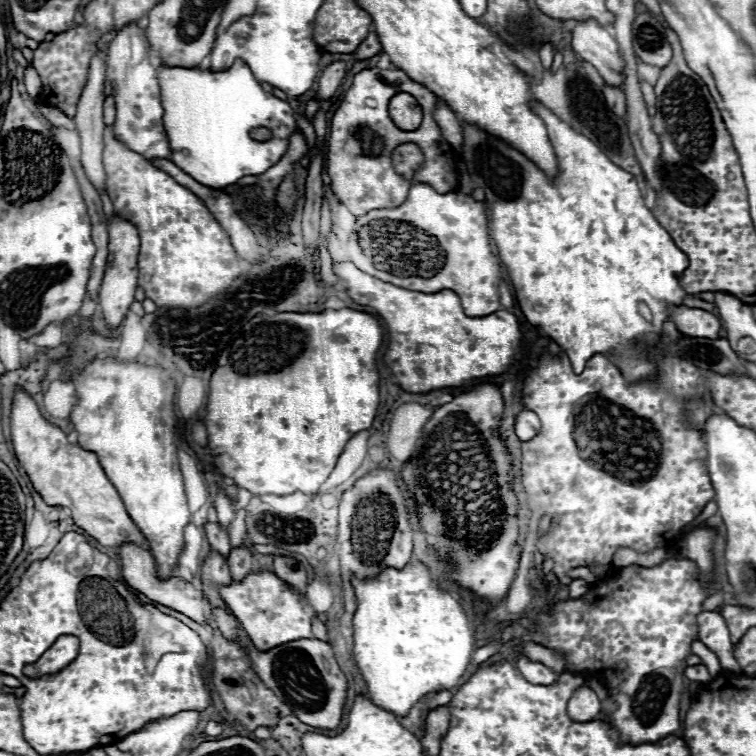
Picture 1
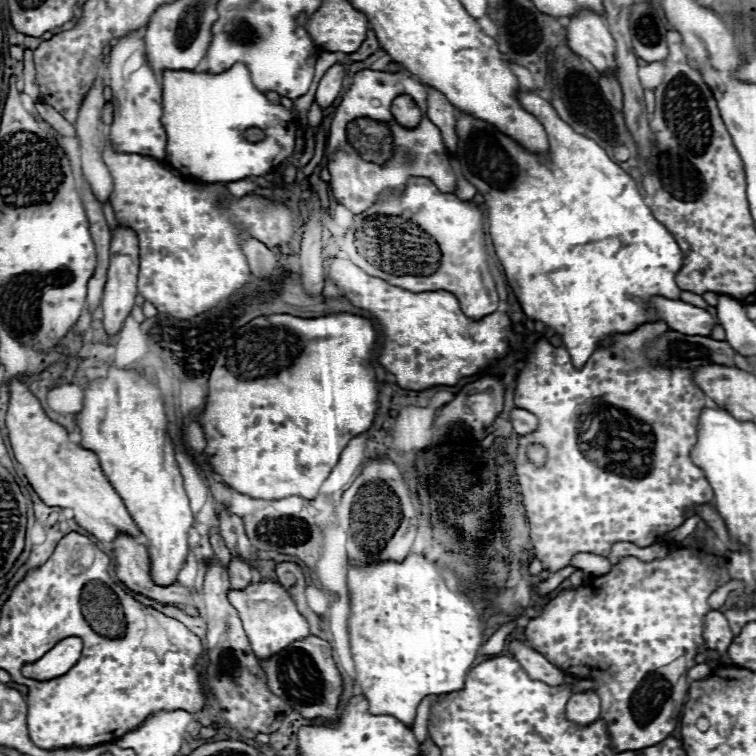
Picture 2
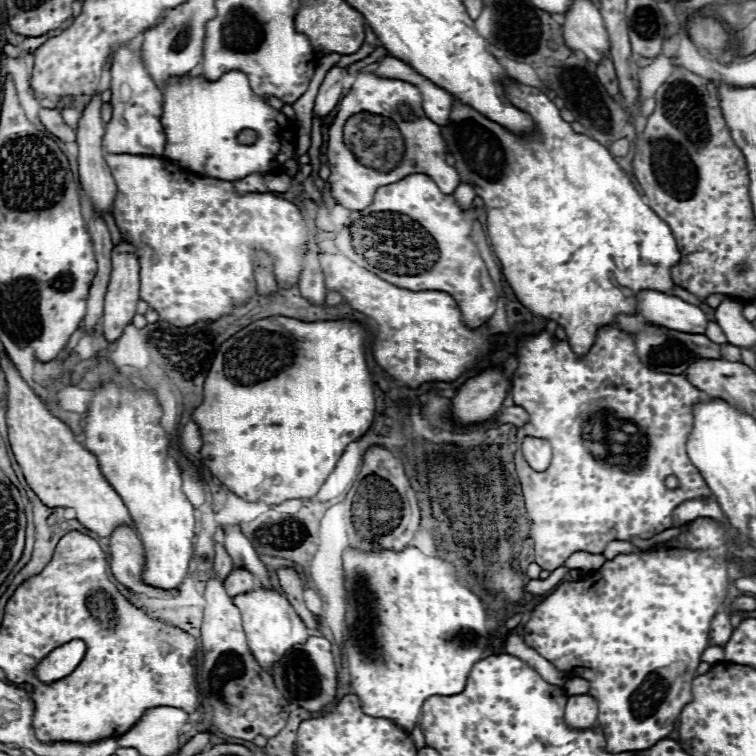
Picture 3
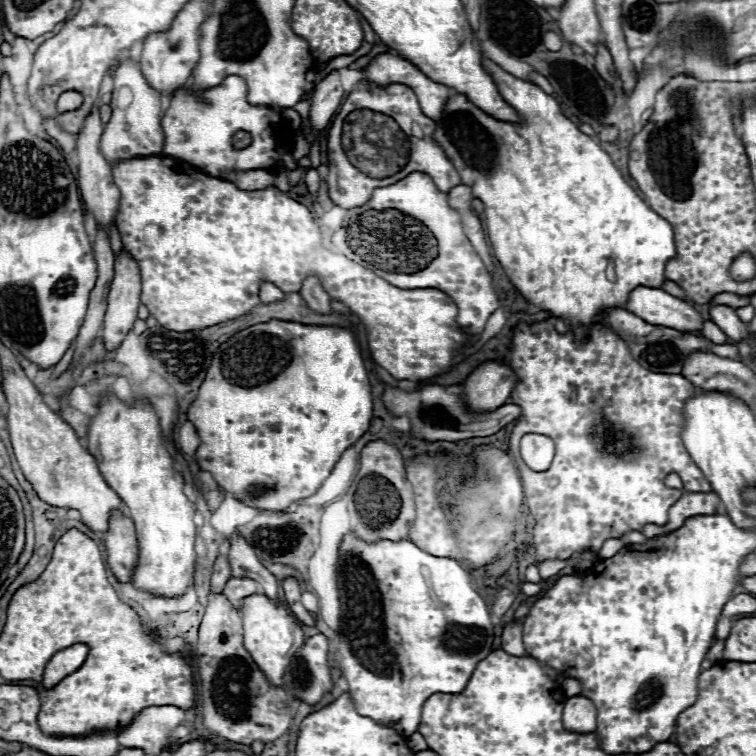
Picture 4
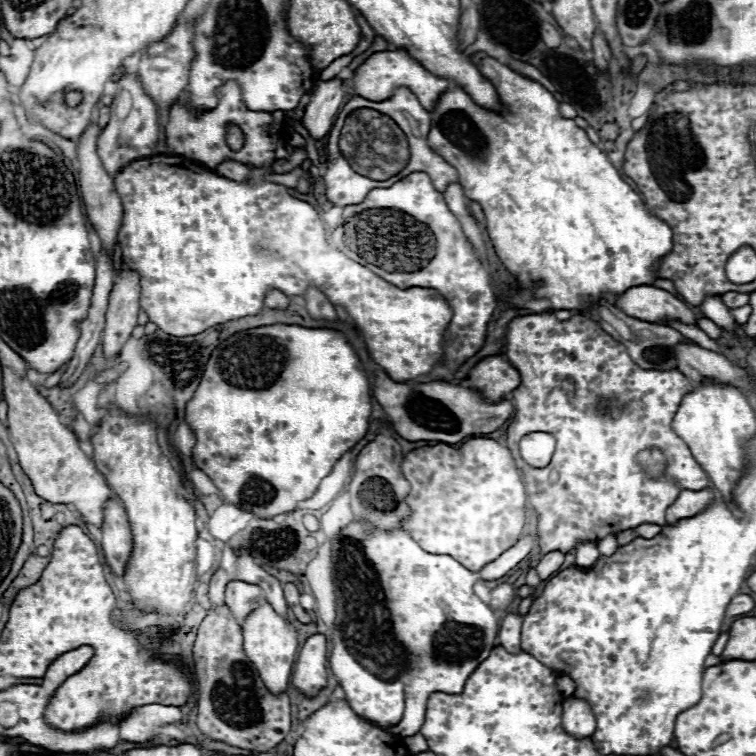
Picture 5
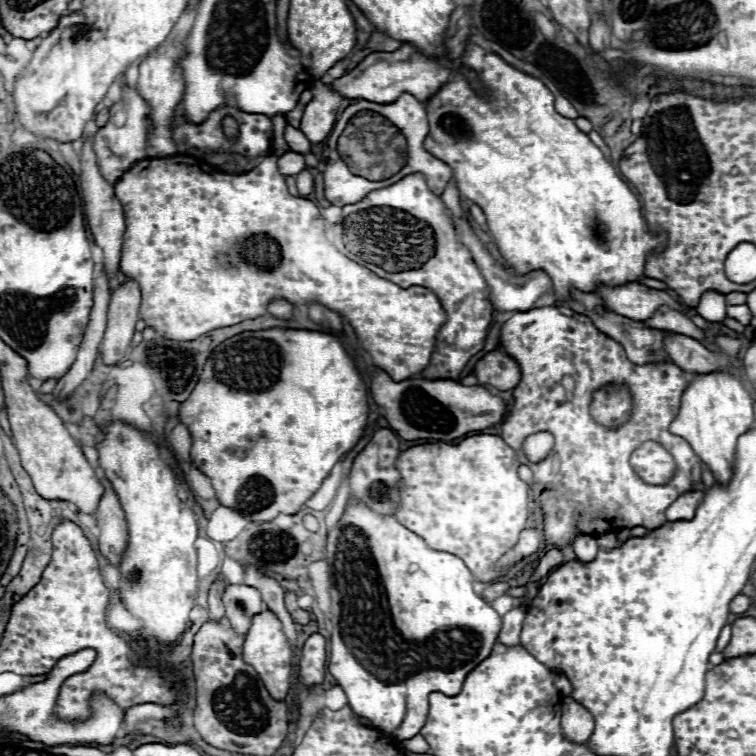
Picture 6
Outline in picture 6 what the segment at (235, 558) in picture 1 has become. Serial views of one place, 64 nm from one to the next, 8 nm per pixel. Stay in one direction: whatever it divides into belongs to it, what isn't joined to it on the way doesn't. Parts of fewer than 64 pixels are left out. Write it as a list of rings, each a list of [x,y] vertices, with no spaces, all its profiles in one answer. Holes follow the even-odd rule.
[[[228,586],[222,594],[222,602],[226,608],[226,618],[240,636],[246,636],[250,630],[250,620],[258,612],[266,610],[260,592],[252,586]]]

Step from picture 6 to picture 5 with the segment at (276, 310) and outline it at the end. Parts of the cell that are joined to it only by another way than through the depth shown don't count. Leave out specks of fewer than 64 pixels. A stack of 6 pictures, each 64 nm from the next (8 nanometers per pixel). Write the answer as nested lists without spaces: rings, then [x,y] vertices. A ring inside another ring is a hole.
[[[272,290],[272,292],[268,292],[268,296],[266,296],[264,304],[266,304],[268,308],[286,308],[286,304],[290,304],[290,298],[288,298],[288,296],[284,296],[282,292]]]

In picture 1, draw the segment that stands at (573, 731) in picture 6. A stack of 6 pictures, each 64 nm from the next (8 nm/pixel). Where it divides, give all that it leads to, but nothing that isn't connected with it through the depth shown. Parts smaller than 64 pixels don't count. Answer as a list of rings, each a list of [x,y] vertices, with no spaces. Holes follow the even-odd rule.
[[[588,686],[576,688],[568,702],[568,716],[576,722],[590,722],[600,714],[600,700]]]

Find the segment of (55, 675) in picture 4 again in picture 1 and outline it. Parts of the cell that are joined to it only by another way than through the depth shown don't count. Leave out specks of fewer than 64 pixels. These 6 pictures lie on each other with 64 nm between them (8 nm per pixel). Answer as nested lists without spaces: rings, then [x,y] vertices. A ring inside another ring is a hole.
[[[60,636],[52,648],[48,648],[34,664],[38,676],[54,674],[66,668],[70,660],[78,656],[78,638],[76,636]]]

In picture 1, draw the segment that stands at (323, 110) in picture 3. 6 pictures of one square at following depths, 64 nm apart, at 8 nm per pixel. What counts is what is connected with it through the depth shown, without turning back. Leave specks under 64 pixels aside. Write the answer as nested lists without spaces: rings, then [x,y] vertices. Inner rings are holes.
[[[332,62],[328,68],[324,68],[324,72],[318,80],[318,98],[320,100],[330,100],[334,96],[334,92],[338,90],[344,74],[346,74],[346,64],[344,62]]]

